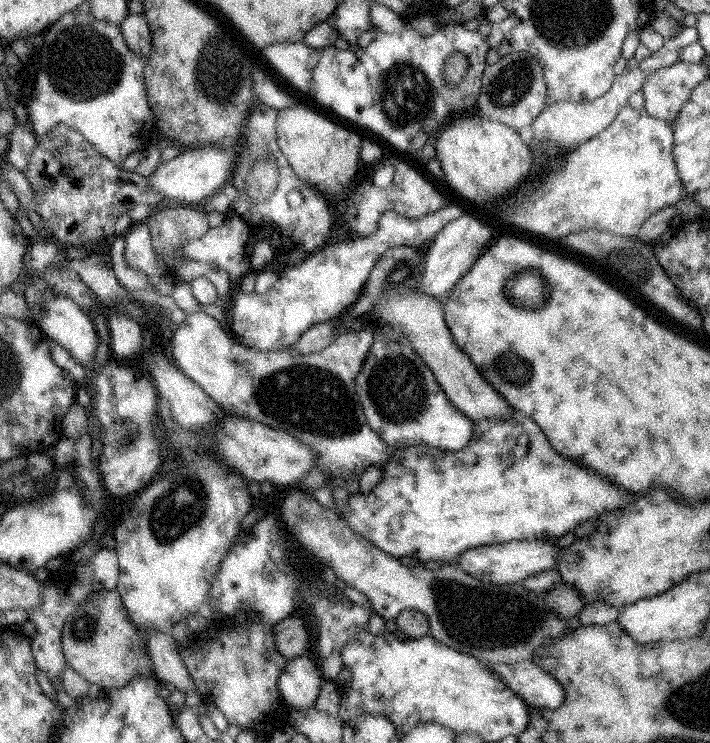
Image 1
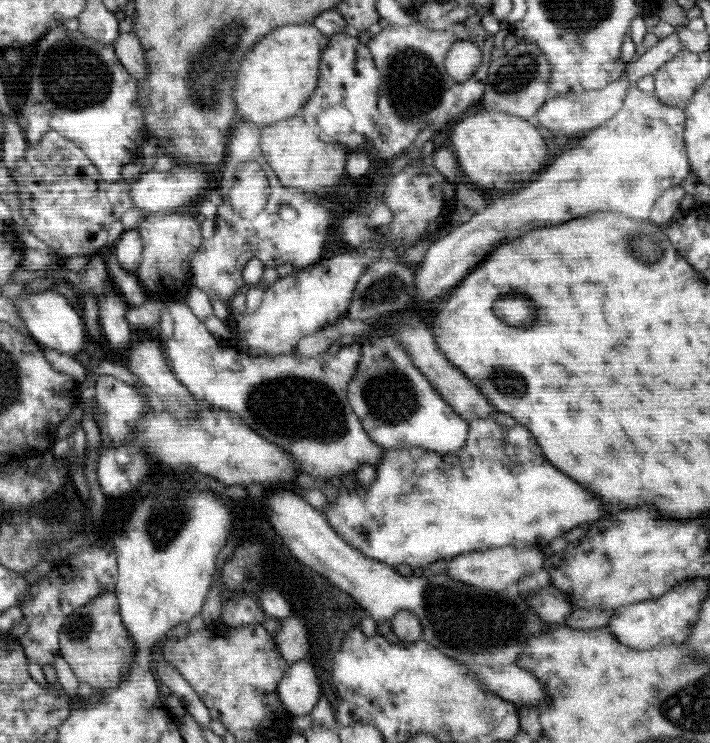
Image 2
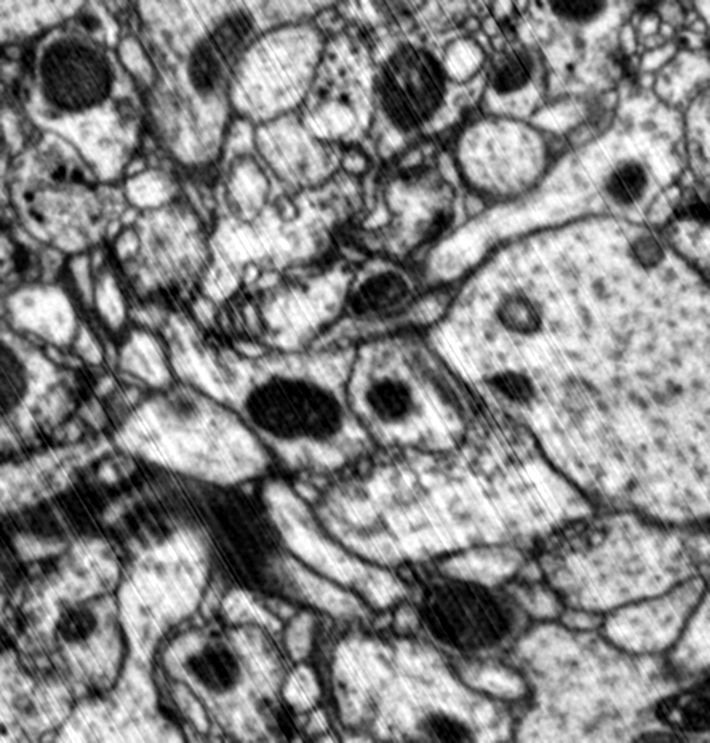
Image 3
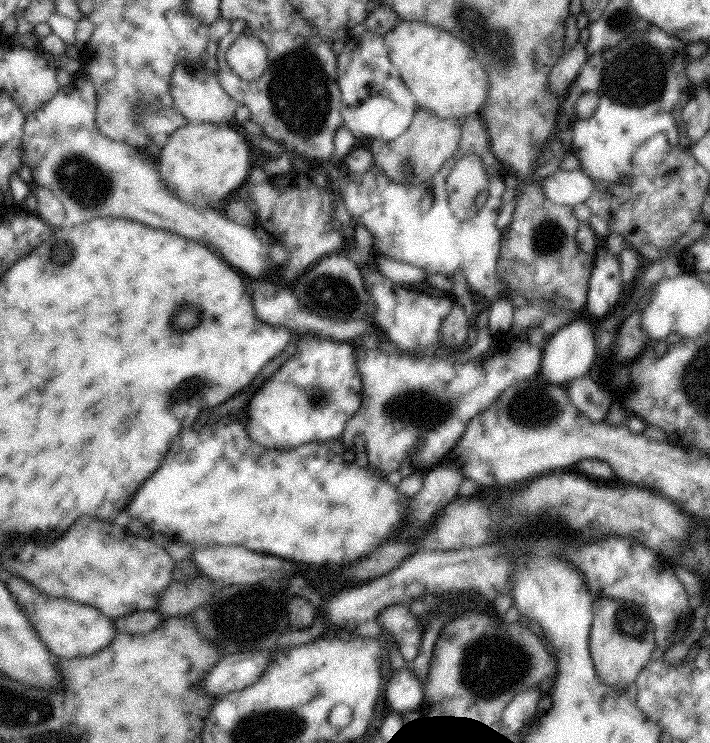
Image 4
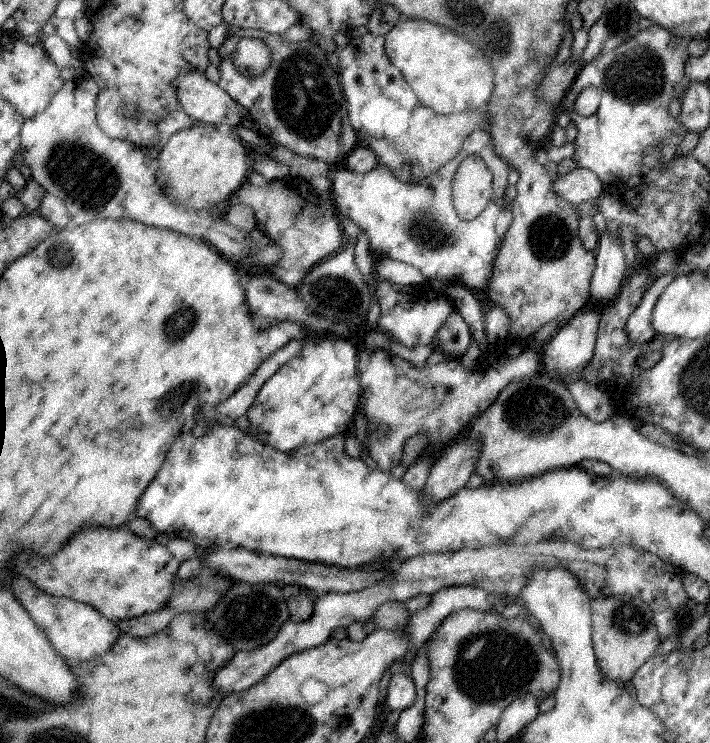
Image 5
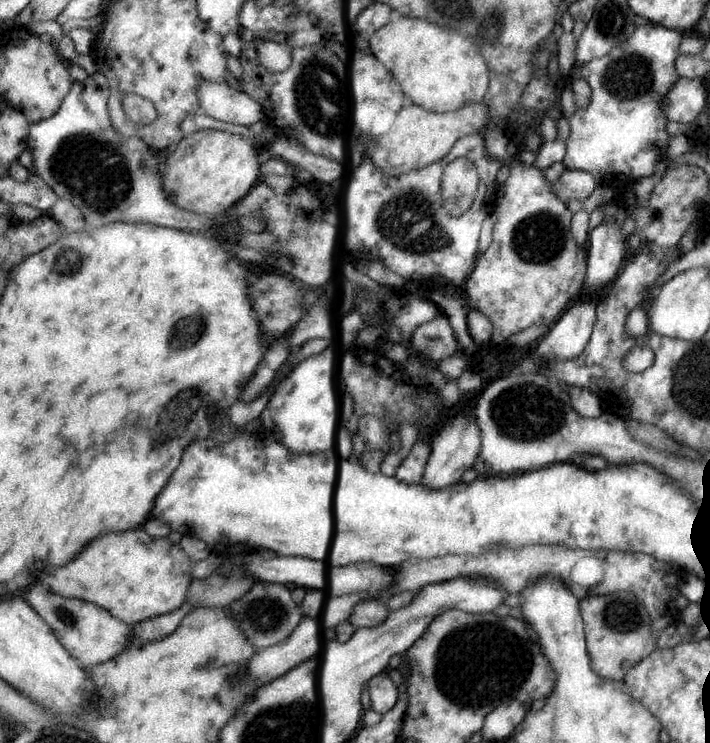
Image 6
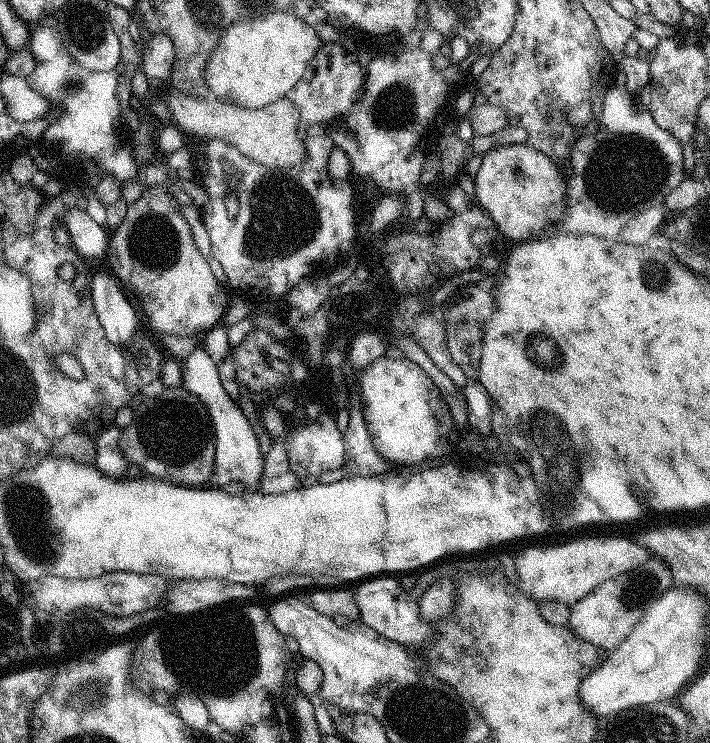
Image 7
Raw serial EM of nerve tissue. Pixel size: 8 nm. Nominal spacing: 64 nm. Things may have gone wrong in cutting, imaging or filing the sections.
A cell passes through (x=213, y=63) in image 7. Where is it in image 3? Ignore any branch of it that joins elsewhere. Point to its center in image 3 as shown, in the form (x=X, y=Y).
(x=273, y=74)

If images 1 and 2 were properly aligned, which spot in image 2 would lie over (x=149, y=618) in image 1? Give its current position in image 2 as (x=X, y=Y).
(x=147, y=621)

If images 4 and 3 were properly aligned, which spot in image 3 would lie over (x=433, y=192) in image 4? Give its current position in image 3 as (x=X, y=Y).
(x=276, y=192)

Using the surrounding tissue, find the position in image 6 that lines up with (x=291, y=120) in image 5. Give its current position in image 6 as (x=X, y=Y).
(x=308, y=120)

